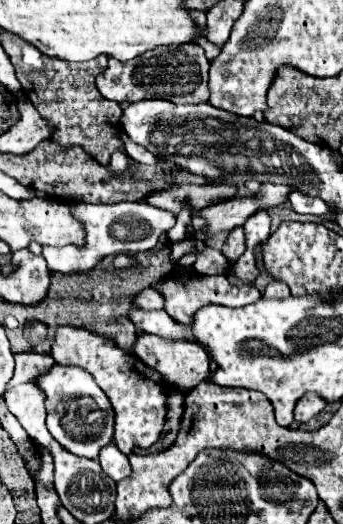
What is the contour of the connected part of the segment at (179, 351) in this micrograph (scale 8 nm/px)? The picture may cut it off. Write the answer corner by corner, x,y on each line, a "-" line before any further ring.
139,334
135,344
133,344
133,352
151,368
159,370
161,376
165,376
165,380
169,384
173,384
175,388
179,388
181,392
193,388
195,380
193,378
205,378
209,376
209,356
207,352
193,340
175,340
175,338
163,338
163,336
155,336
155,334

